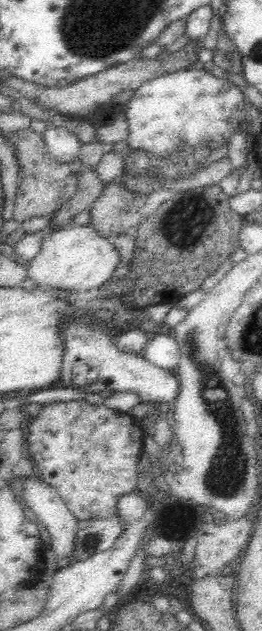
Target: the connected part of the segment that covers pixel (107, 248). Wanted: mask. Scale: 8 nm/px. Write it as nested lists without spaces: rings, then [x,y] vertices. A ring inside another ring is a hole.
[[[68,225],[42,240],[38,253],[28,261],[27,277],[38,287],[65,289],[83,296],[89,289],[100,287],[106,282],[120,259],[121,255],[114,248],[112,239],[100,235],[91,225]]]

